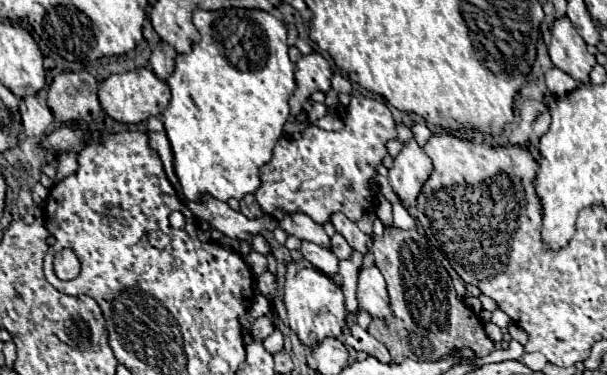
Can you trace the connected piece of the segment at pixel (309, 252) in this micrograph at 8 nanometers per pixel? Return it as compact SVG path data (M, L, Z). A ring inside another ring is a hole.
M304 241L300 253L302 253L302 257L306 261L310 261L324 275L328 275L328 277L336 275L336 271L338 271L338 257L334 257L334 253L330 249L324 249L324 247L316 245L316 243Z

